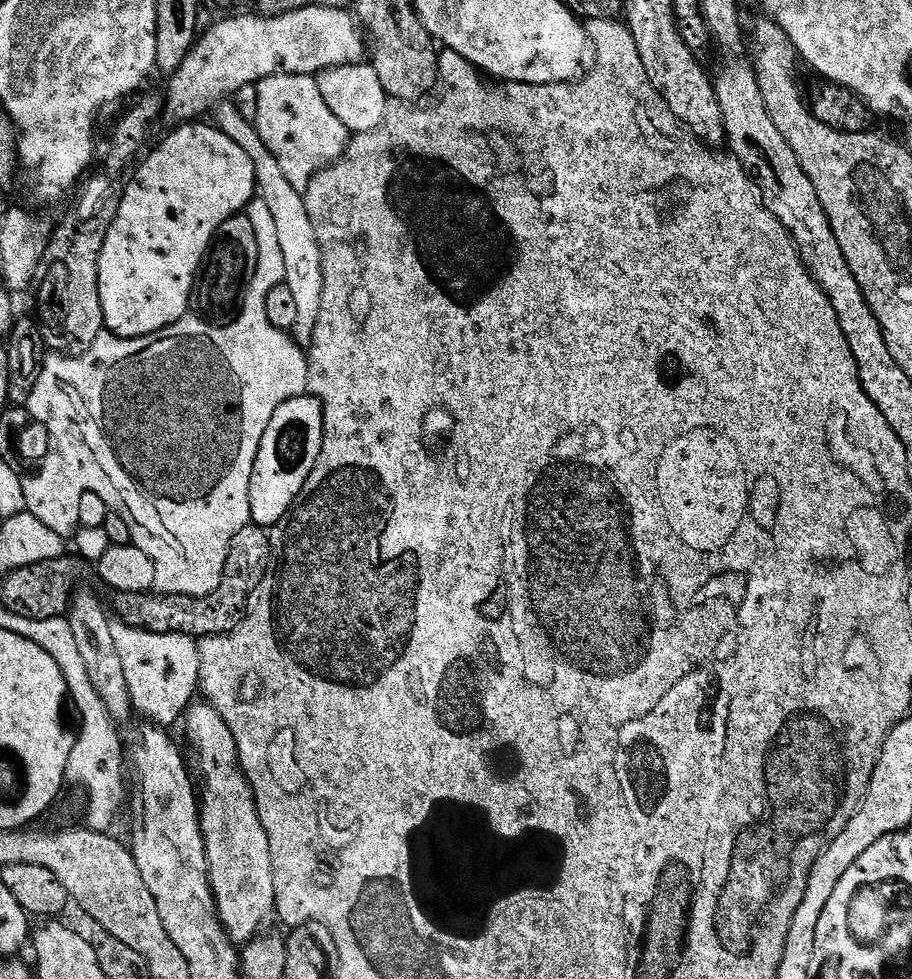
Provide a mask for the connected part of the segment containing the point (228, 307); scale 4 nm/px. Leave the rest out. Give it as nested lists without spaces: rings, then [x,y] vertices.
[[[237,214],[230,219],[224,225],[216,231],[216,239],[212,241],[211,249],[206,257],[206,267],[202,272],[202,279],[198,284],[198,304],[200,300],[200,304],[204,309],[202,309],[203,315],[205,317],[211,318],[216,322],[228,322],[233,319],[243,309],[244,307],[244,299],[246,298],[246,294],[250,290],[250,286],[252,285],[252,279],[256,277],[256,271],[258,270],[258,258],[260,257],[260,247],[258,246],[258,234],[254,230],[254,219],[251,215],[248,214]]]

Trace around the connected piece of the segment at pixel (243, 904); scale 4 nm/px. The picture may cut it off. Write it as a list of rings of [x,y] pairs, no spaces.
[[[195,703],[192,740],[200,740],[200,753],[194,757],[204,779],[204,792],[202,788],[198,796],[200,829],[206,842],[208,877],[216,896],[216,908],[233,941],[253,941],[276,911],[270,838],[260,821],[256,794],[248,778],[241,775],[236,752],[232,752],[232,736],[220,724],[220,716],[216,716],[210,703]]]

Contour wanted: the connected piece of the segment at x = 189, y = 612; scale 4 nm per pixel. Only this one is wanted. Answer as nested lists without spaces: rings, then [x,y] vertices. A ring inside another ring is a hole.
[[[248,523],[234,538],[232,552],[224,571],[224,580],[216,592],[209,596],[165,596],[150,592],[116,592],[116,612],[123,623],[134,628],[145,628],[147,632],[167,634],[176,632],[180,636],[203,638],[221,636],[234,632],[245,623],[244,611],[252,596],[252,584],[264,584],[274,576],[274,556],[272,560],[272,540],[269,529]]]

